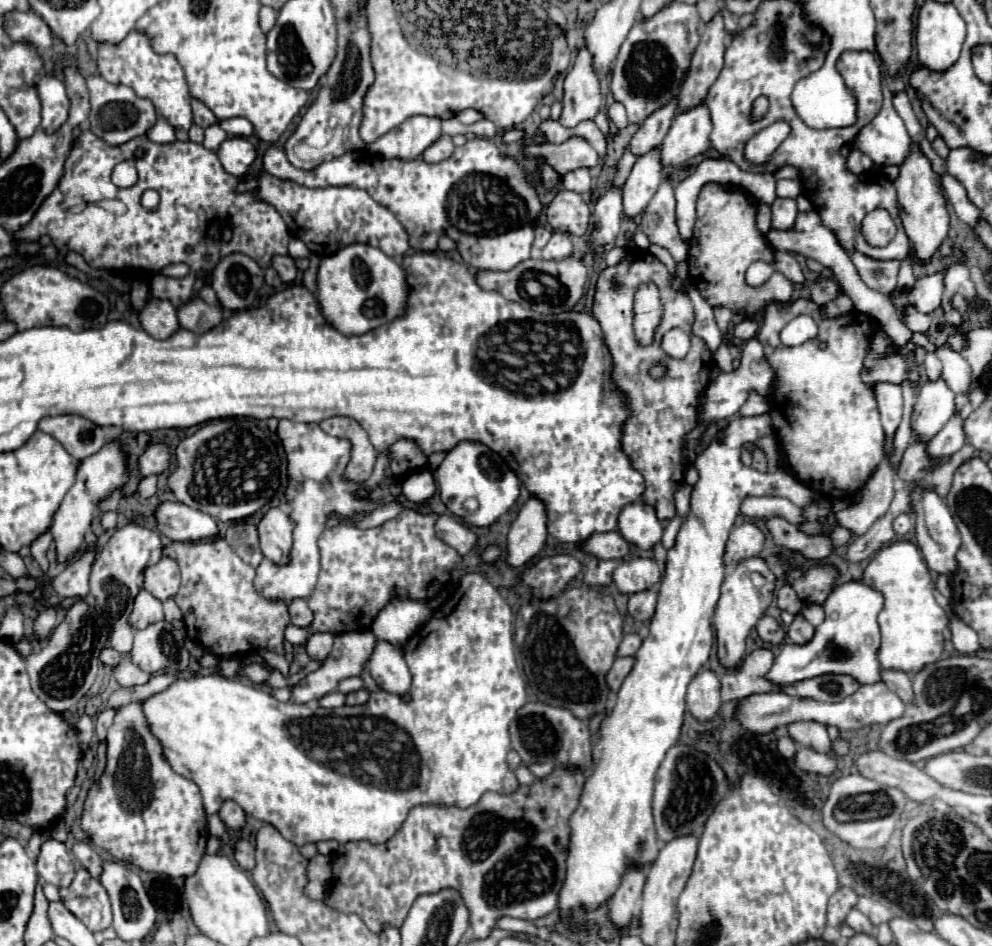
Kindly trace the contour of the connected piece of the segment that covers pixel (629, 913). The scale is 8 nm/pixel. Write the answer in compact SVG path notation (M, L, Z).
M628 870L622 878L620 888L612 896L608 908L610 908L610 920L622 928L622 924L630 924L630 920L638 914L640 908L640 898L644 890L646 874L638 870Z

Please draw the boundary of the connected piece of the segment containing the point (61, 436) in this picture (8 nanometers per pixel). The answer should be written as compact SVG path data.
M46 416L38 430L54 436L74 458L84 460L106 444L104 430L82 416Z

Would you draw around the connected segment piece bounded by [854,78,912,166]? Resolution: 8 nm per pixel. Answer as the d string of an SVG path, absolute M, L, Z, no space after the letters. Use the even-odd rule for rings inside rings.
M886 78L882 86L884 86L882 108L872 122L858 132L858 140L854 140L854 148L864 152L880 166L888 166L888 164L900 166L902 160L906 160L906 156L910 154L912 140L906 132L902 118L896 114L892 106L892 90L888 88Z

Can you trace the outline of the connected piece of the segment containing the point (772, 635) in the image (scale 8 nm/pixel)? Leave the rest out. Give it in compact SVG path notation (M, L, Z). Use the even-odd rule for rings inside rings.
M762 616L760 622L756 624L756 630L758 630L758 636L772 646L778 646L786 640L786 626L782 626L770 616Z

